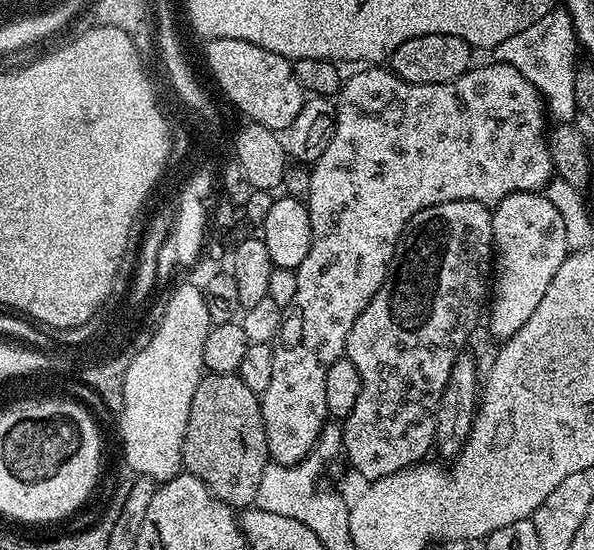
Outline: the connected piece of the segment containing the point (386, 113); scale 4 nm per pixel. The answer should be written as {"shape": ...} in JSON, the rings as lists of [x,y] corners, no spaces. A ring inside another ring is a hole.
{"shape":[[[488,62],[483,68],[471,67],[469,72],[465,72],[463,76],[447,84],[409,84],[386,66],[366,66],[354,71],[358,72],[345,77],[336,97],[338,113],[332,142],[328,142],[324,154],[320,154],[320,158],[315,160],[310,168],[311,188],[308,195],[308,207],[312,222],[312,246],[308,246],[308,254],[304,262],[300,262],[300,266],[296,269],[296,294],[292,297],[289,308],[285,309],[282,329],[278,331],[278,339],[273,345],[272,379],[268,382],[272,386],[268,386],[268,400],[261,400],[262,404],[268,404],[270,424],[266,428],[266,437],[270,459],[275,464],[300,463],[313,450],[322,428],[328,423],[326,399],[324,398],[324,381],[328,378],[328,366],[332,366],[332,362],[343,359],[348,334],[352,334],[352,326],[356,326],[356,318],[360,318],[364,306],[372,302],[376,290],[380,290],[384,278],[390,273],[390,264],[394,260],[395,250],[398,249],[398,241],[402,239],[402,234],[410,225],[413,216],[420,210],[428,206],[436,206],[440,202],[475,200],[481,204],[493,206],[499,204],[504,198],[508,198],[508,194],[537,192],[545,189],[554,176],[548,139],[547,105],[533,84],[522,77],[520,72],[512,66]]]}

